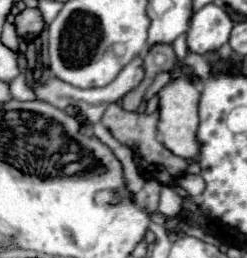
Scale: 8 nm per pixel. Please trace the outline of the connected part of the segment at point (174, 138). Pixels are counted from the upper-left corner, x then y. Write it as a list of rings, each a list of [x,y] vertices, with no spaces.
[[[180,76],[168,82],[158,92],[158,134],[162,144],[174,152],[180,158],[192,160],[198,154],[198,142],[196,142],[196,128],[198,128],[198,100],[200,92],[192,84],[192,80]]]

